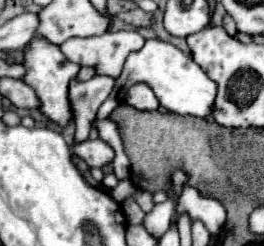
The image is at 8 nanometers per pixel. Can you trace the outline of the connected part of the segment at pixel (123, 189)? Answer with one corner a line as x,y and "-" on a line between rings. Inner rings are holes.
129,179
119,181
116,188
110,191
111,196
118,203
122,203
124,200
126,200
126,198
128,198
128,196
131,196
134,192
135,187

